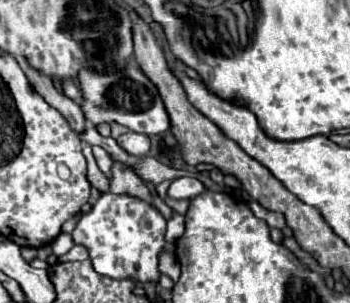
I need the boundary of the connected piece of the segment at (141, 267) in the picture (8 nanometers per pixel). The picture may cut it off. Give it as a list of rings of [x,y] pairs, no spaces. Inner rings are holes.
[[[84,144],[84,156],[88,160],[88,180],[100,190],[98,202],[90,212],[82,214],[74,232],[74,244],[88,250],[92,266],[98,274],[110,278],[130,278],[136,282],[156,282],[160,278],[158,258],[162,252],[174,252],[174,246],[166,242],[166,218],[144,200],[126,194],[112,194],[106,174],[98,168],[92,148]]]

